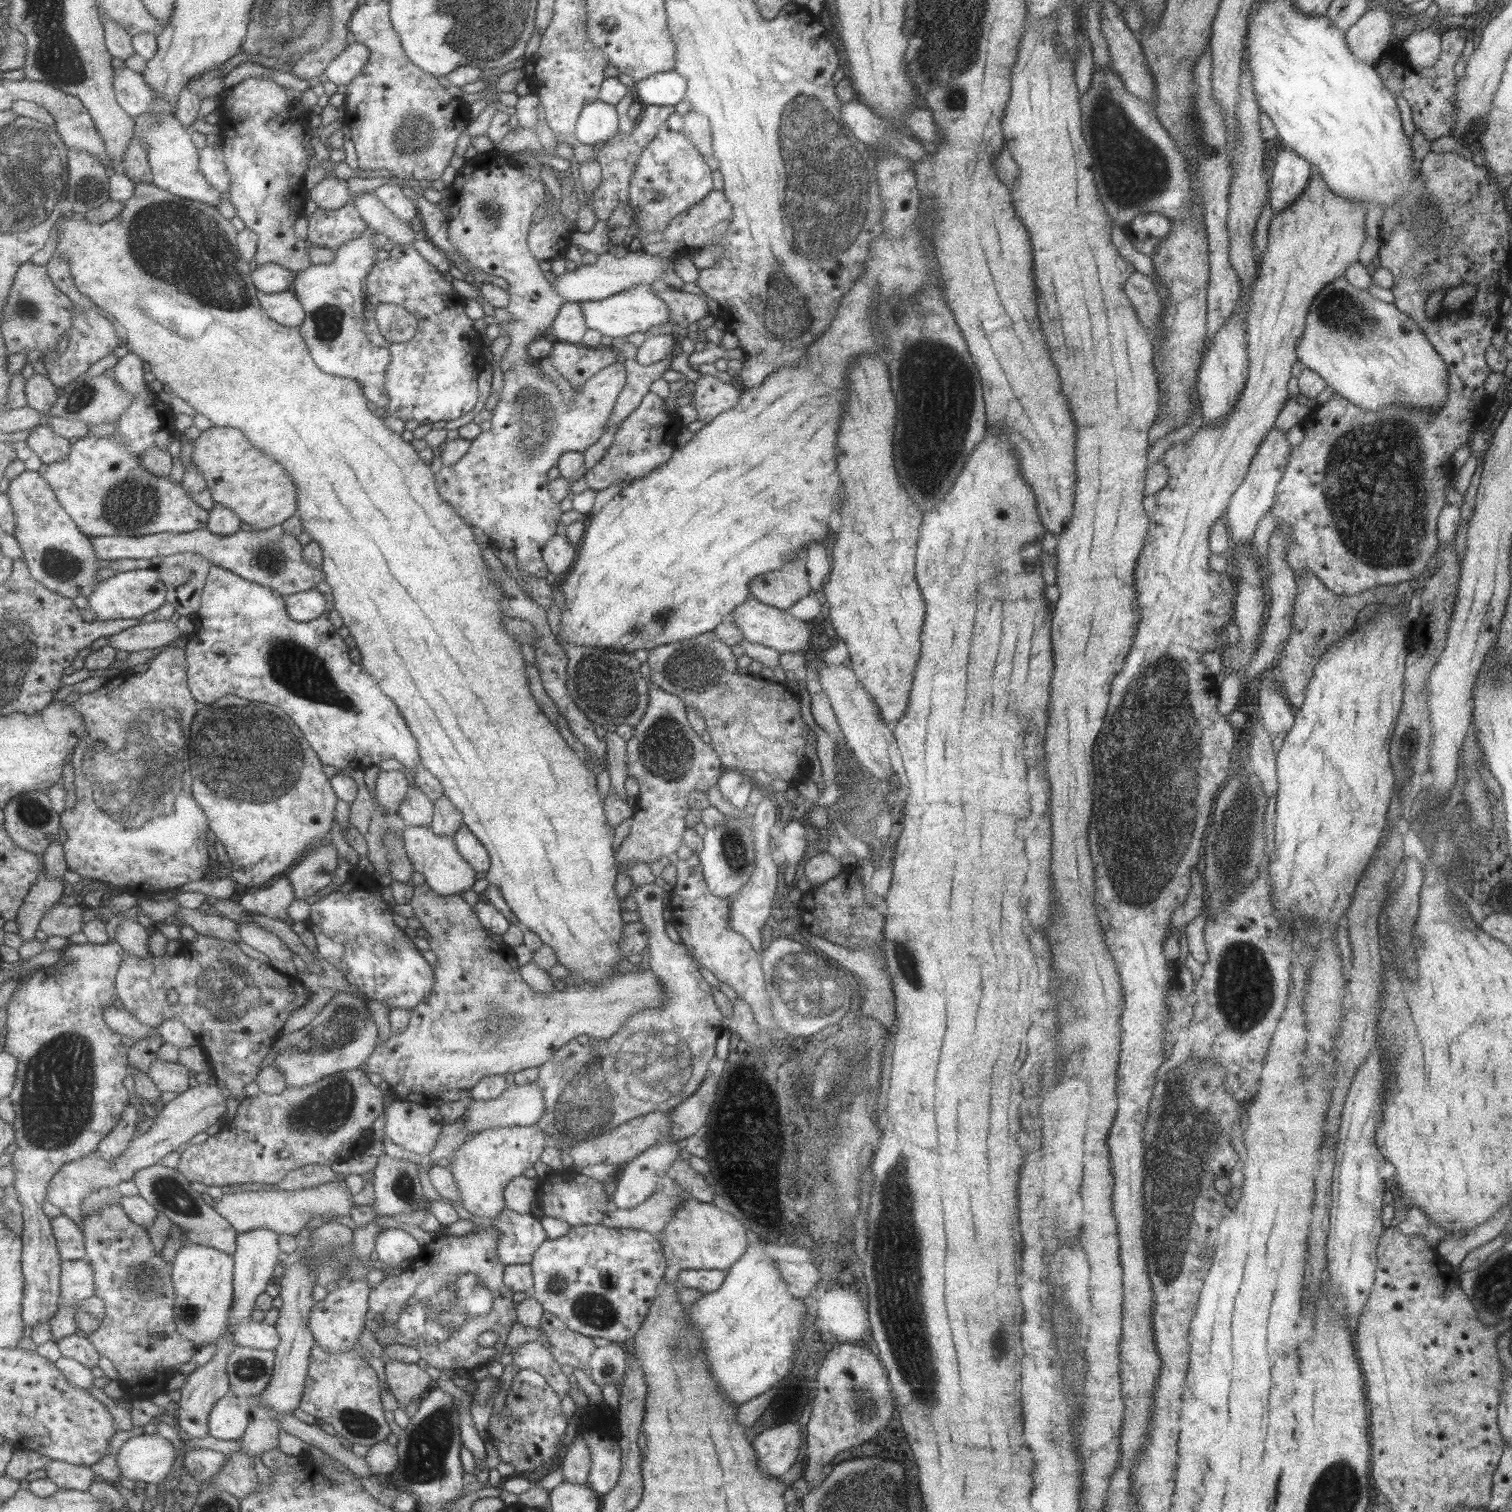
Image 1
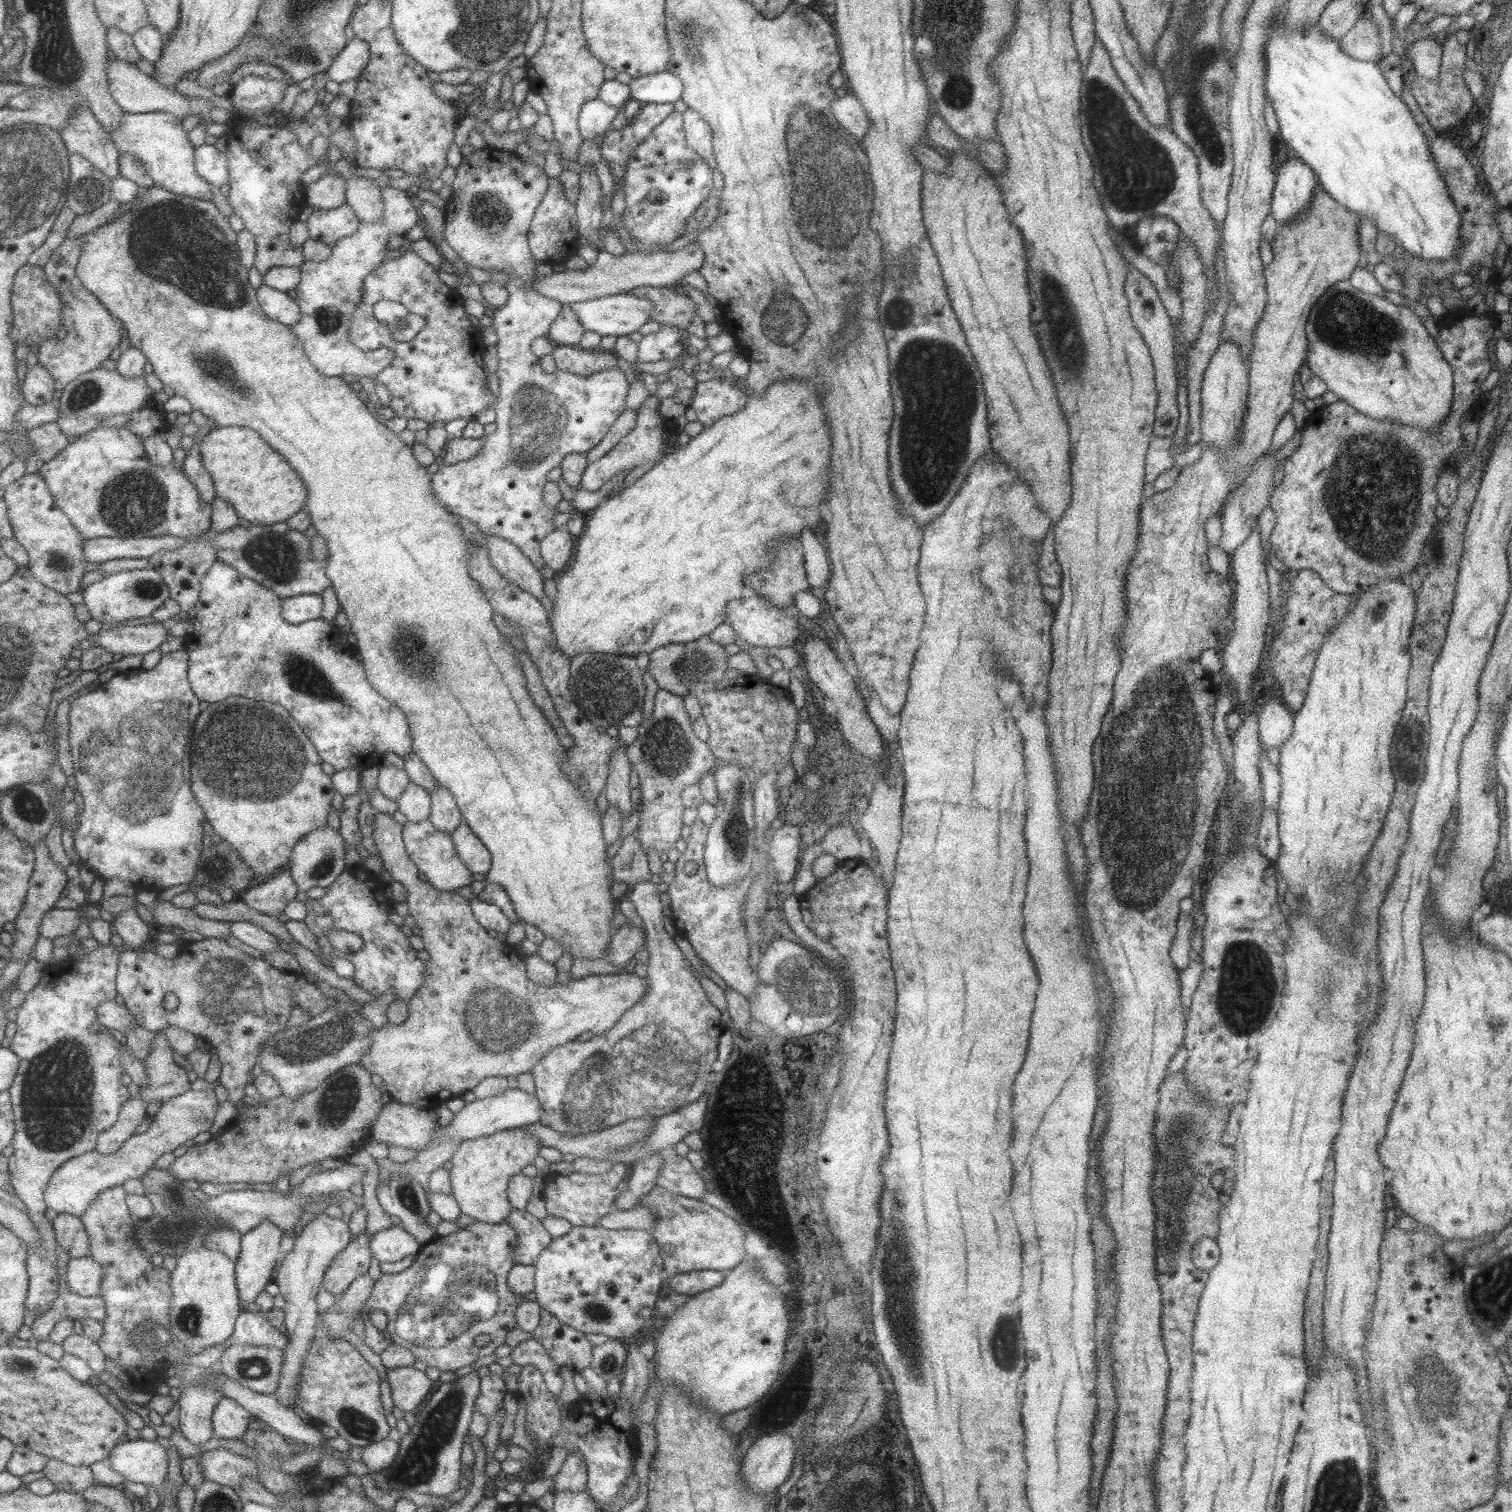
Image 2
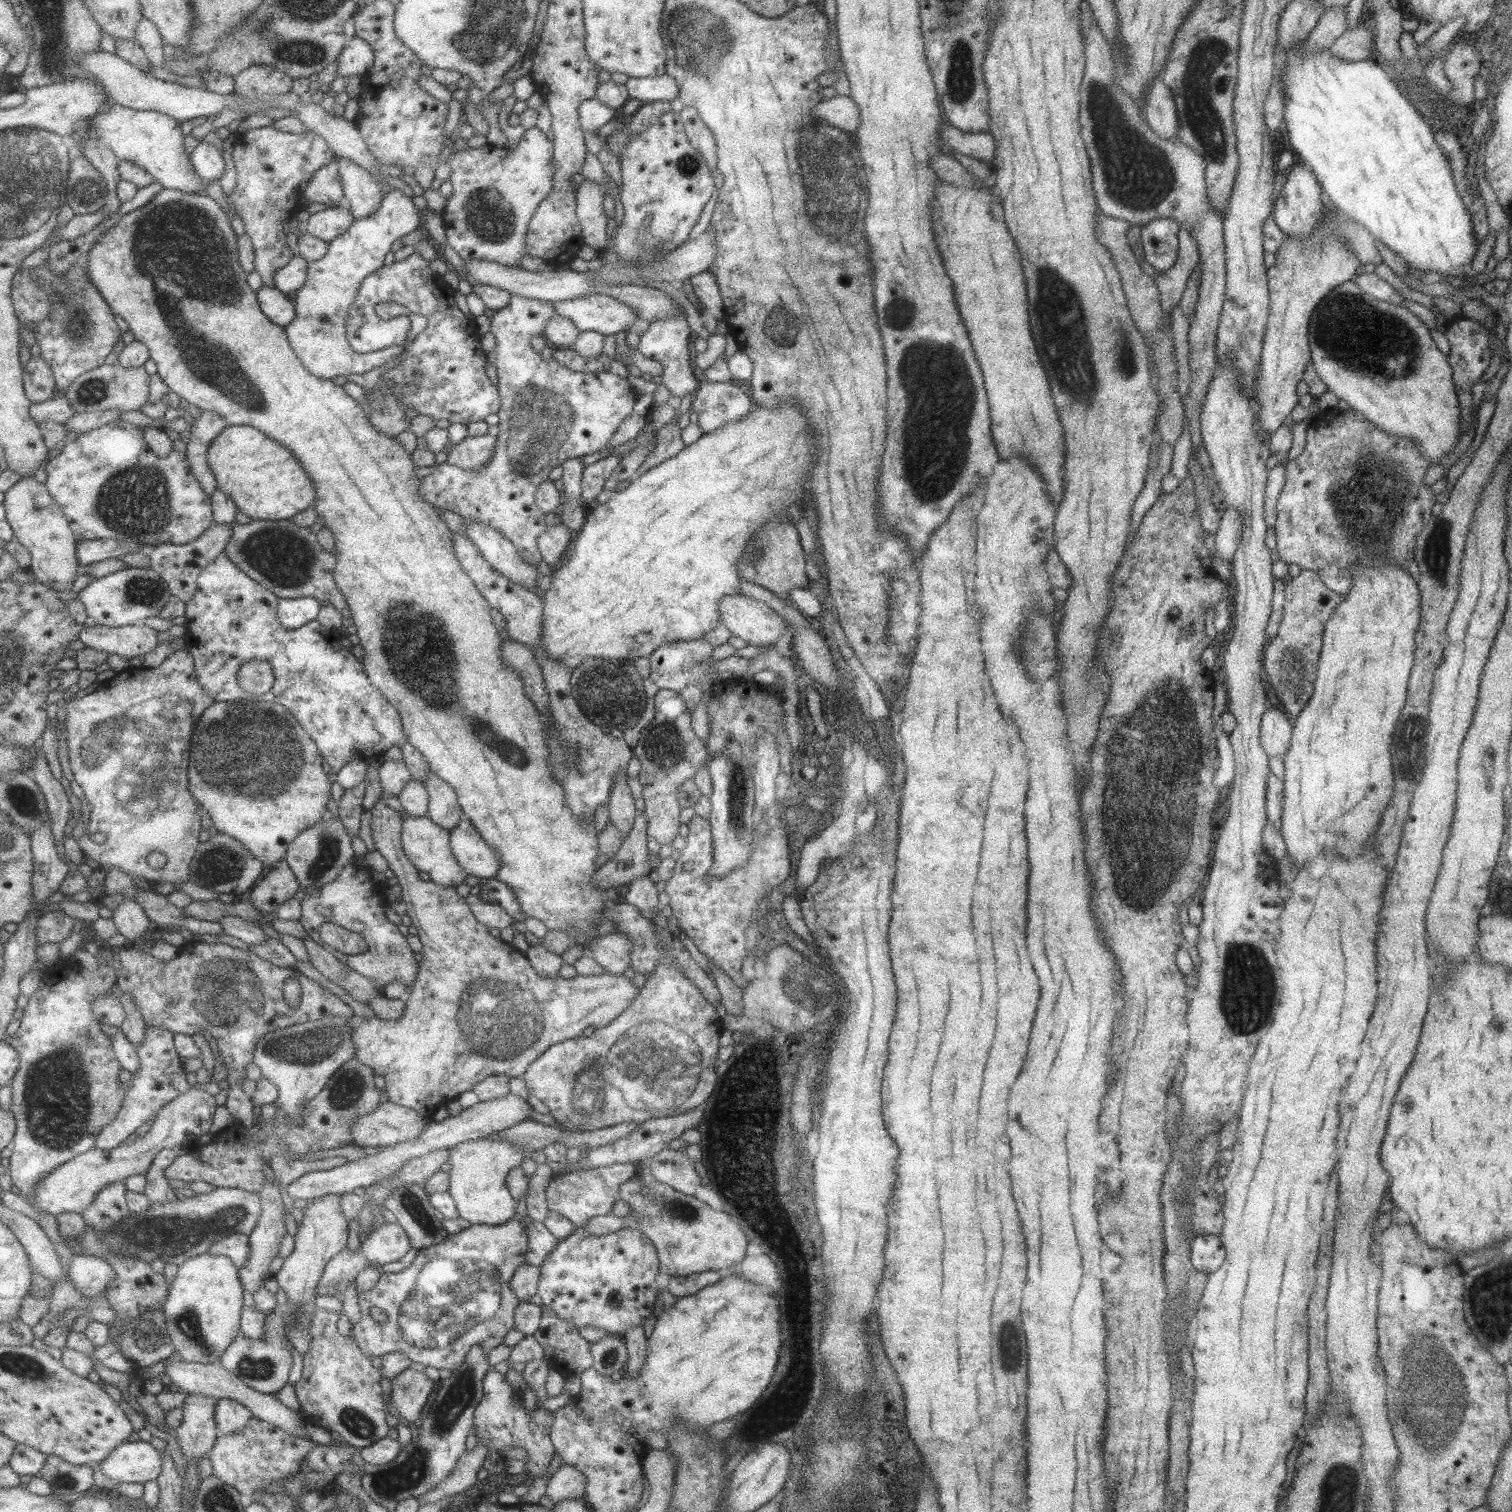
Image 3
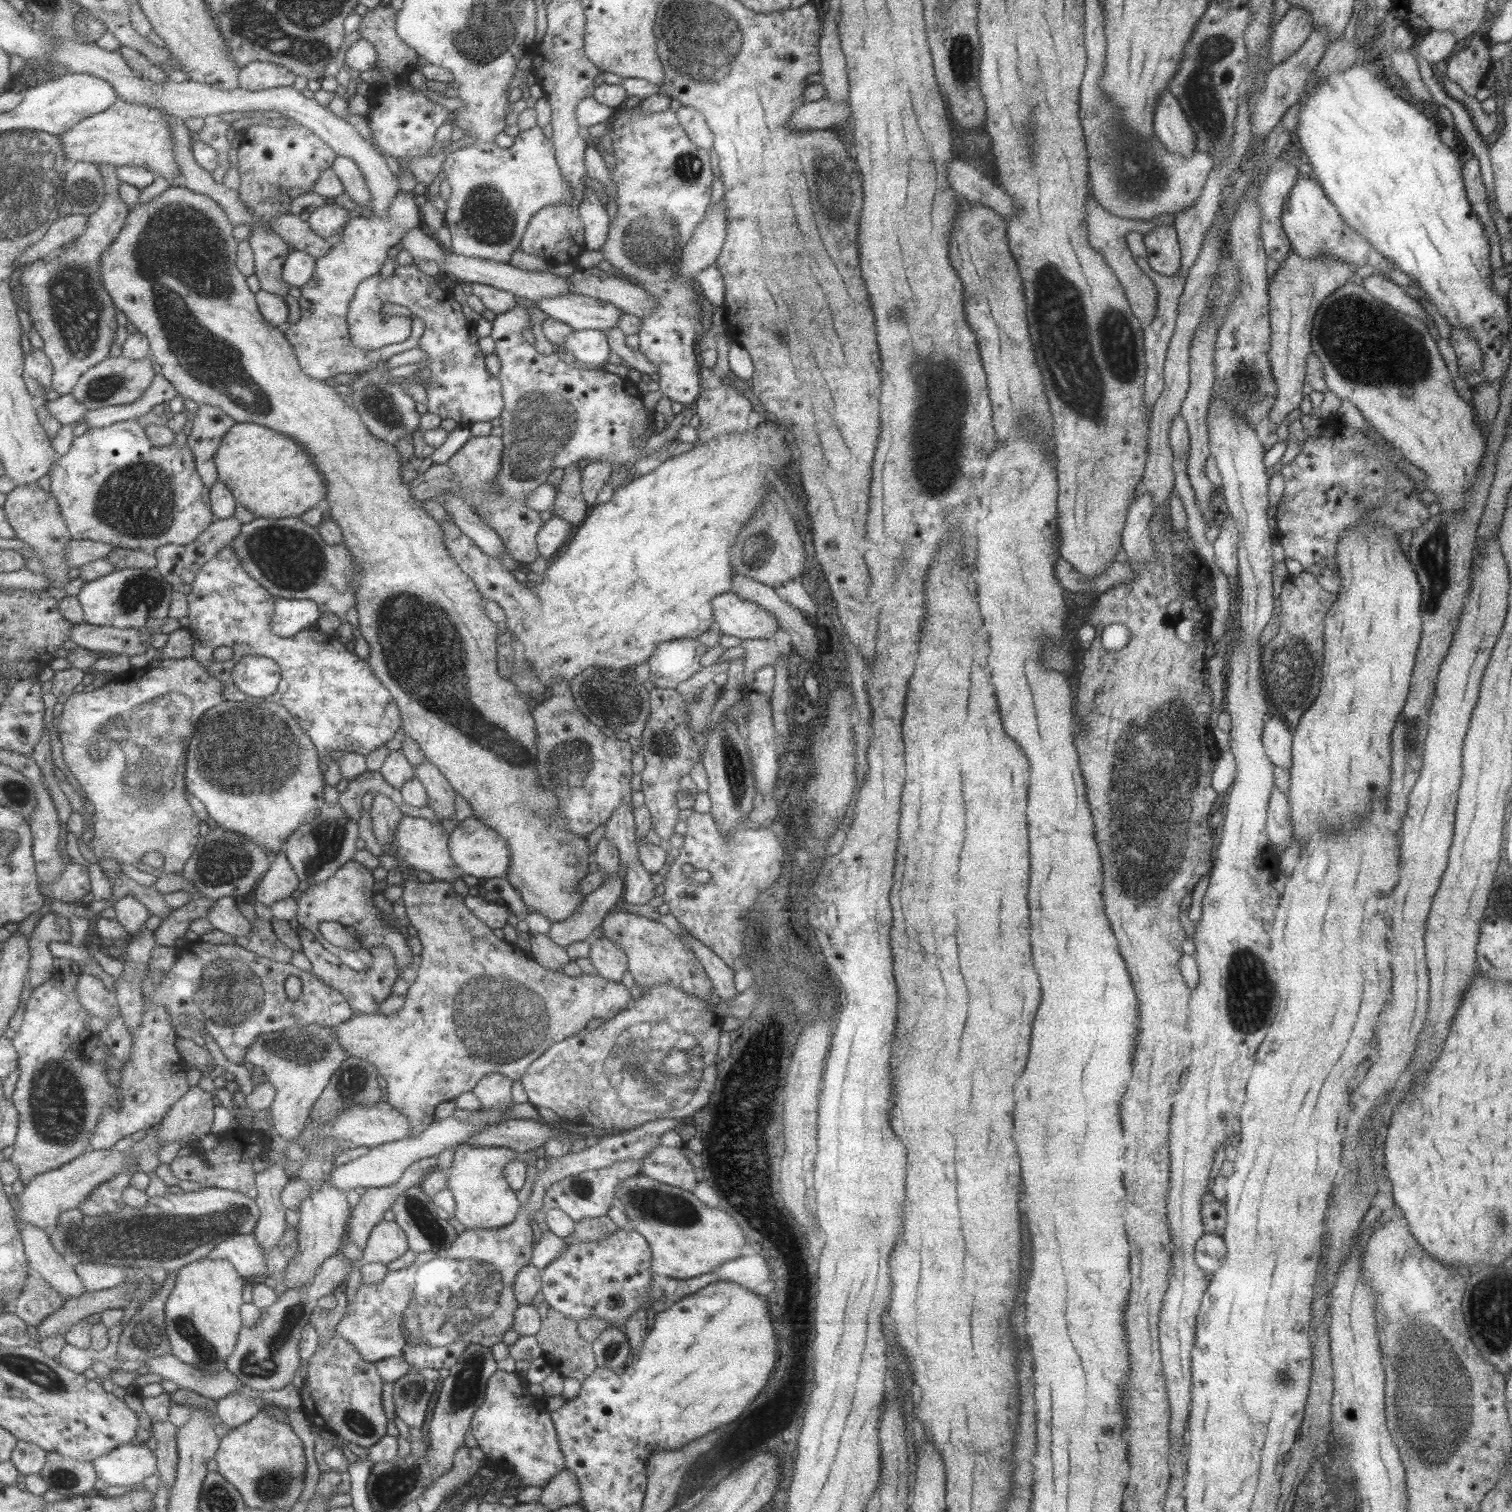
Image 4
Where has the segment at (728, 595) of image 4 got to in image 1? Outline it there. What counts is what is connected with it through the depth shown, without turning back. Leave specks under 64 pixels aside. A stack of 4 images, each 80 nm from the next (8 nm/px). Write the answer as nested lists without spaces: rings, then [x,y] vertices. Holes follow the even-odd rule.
[[[752,596],[747,597],[739,606],[736,606],[729,617],[739,627],[743,638],[749,642],[774,648],[780,653],[799,652],[799,654],[805,654],[805,650],[811,648],[811,630],[805,621],[793,618],[787,611],[767,606]]]

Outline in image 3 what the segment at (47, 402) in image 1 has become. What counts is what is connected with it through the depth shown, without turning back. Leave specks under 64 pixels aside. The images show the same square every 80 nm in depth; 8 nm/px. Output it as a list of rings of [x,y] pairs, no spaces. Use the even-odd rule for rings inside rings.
[[[42,356],[29,359],[24,367],[24,382],[31,402],[43,403],[53,399],[53,392],[57,388],[54,370]]]

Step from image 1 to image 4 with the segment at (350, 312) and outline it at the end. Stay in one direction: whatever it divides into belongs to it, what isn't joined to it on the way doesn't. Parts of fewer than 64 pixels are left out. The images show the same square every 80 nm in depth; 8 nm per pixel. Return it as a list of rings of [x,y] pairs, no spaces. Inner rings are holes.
[[[397,191],[386,208],[382,217],[373,214],[369,218],[353,220],[342,228],[341,238],[332,245],[327,253],[319,258],[315,265],[314,276],[300,288],[299,320],[285,329],[287,339],[294,346],[298,365],[302,370],[318,381],[331,380],[332,376],[341,372],[359,372],[378,360],[387,360],[390,356],[410,348],[416,348],[419,336],[424,332],[423,322],[407,308],[397,304],[385,303],[381,306],[381,314],[389,316],[405,316],[413,320],[410,337],[397,344],[389,344],[373,350],[361,350],[354,346],[347,327],[346,314],[353,301],[358,285],[379,273],[387,250],[400,242],[406,230],[422,226],[420,209],[415,205],[415,197],[409,192]]]

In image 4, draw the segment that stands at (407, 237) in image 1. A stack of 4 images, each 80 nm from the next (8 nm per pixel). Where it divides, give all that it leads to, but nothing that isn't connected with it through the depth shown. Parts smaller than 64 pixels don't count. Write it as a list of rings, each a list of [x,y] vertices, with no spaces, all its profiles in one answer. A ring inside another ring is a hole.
[[[336,156],[330,168],[334,170],[340,180],[344,193],[355,204],[353,210],[348,211],[348,214],[353,220],[360,220],[363,216],[364,206],[372,207],[372,196],[362,172],[350,158],[345,156]]]

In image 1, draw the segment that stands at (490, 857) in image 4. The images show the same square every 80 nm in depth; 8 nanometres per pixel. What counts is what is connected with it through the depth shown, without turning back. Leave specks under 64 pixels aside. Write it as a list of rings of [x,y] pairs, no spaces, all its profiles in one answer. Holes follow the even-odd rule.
[[[462,824],[459,830],[455,831],[452,839],[461,858],[467,862],[468,866],[471,866],[475,873],[487,872],[490,866],[488,852],[465,825]]]

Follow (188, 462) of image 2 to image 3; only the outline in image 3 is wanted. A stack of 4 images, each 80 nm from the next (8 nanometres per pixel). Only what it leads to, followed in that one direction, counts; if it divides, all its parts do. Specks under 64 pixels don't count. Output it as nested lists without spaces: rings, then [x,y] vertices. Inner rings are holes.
[[[202,411],[197,420],[192,420],[191,437],[187,443],[186,456],[195,478],[211,497],[218,489],[214,470],[208,461],[210,444],[230,424],[216,412]]]

